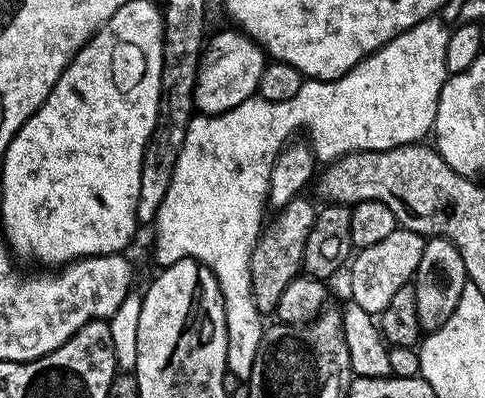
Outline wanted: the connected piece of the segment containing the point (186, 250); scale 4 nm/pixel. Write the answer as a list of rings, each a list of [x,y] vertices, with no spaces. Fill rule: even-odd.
[[[433,16],[422,20],[418,24],[414,24],[414,28],[410,28],[406,32],[402,32],[398,36],[394,36],[394,40],[390,40],[380,50],[376,50],[370,56],[366,56],[359,64],[350,72],[346,72],[341,78],[336,78],[332,82],[317,82],[315,80],[305,80],[302,88],[298,88],[294,100],[286,100],[285,102],[271,102],[262,97],[254,97],[250,100],[242,100],[242,104],[238,104],[238,108],[230,108],[230,112],[222,112],[221,114],[210,114],[207,116],[193,117],[192,122],[188,125],[186,132],[186,140],[182,144],[182,152],[178,152],[178,164],[174,168],[174,176],[170,180],[170,188],[166,188],[166,200],[162,200],[162,204],[156,213],[156,221],[154,229],[156,229],[156,258],[160,264],[177,262],[183,258],[193,258],[196,262],[203,263],[214,272],[214,276],[220,285],[220,291],[224,297],[224,311],[226,312],[226,332],[228,333],[228,347],[226,348],[226,360],[228,361],[228,374],[231,377],[236,377],[236,380],[246,380],[250,376],[250,372],[254,368],[254,356],[258,356],[258,344],[262,340],[266,329],[265,319],[262,317],[259,308],[254,304],[254,296],[250,288],[250,256],[254,252],[256,242],[260,238],[260,231],[265,225],[266,217],[264,218],[264,210],[266,211],[266,203],[268,200],[268,189],[270,188],[270,168],[274,164],[274,160],[280,155],[281,150],[289,145],[291,136],[295,130],[304,129],[307,141],[310,143],[315,155],[316,161],[320,164],[334,162],[341,158],[343,154],[351,154],[354,150],[389,150],[390,148],[398,148],[399,146],[407,146],[409,144],[419,143],[421,140],[433,133],[436,125],[436,109],[438,108],[438,96],[442,92],[445,82],[448,81],[450,75],[446,68],[446,48],[448,47],[449,27],[444,27],[439,22],[439,17]]]

